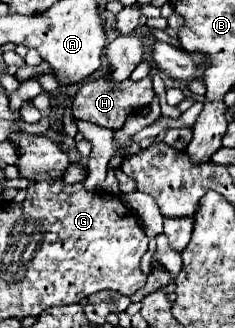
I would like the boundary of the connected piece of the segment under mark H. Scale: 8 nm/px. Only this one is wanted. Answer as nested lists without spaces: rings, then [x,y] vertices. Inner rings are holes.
[[[108,72],[108,74],[100,76],[100,78],[84,82],[80,86],[80,90],[74,96],[74,118],[116,130],[116,128],[122,128],[124,120],[130,114],[146,108],[152,98],[154,98],[154,88],[152,88],[150,78],[142,78],[142,80],[126,78],[124,82],[114,82],[112,74]]]

